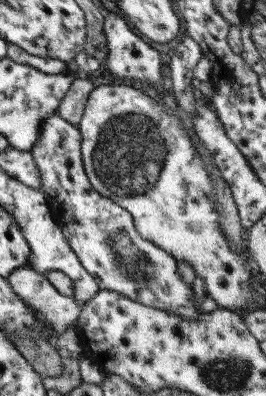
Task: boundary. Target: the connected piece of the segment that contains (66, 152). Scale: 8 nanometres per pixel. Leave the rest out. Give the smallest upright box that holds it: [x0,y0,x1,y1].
[30,113,212,319]

